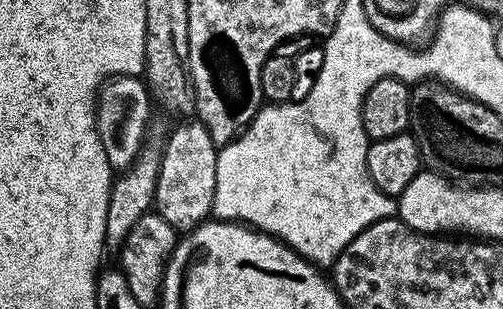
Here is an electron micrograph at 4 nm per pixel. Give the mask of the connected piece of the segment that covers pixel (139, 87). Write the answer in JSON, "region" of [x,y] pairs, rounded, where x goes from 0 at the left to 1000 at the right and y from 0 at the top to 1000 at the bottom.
{"region":[[[231,243],[203,272],[191,337],[191,430],[207,469],[221,544],[262,537],[280,489],[298,411],[302,311],[288,265],[272,246]]]}

